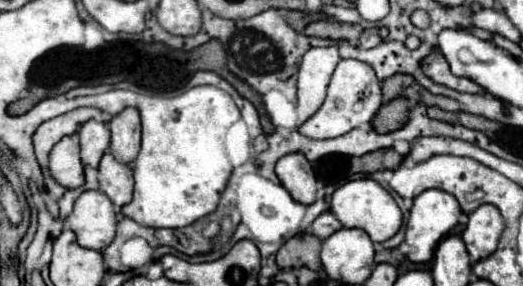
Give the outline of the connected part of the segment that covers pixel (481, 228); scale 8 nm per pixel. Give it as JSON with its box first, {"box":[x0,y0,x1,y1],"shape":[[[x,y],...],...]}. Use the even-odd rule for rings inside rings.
{"box":[462,205,504,261],"shape":[[[480,205],[474,213],[470,213],[468,225],[462,233],[462,241],[466,243],[470,259],[480,261],[494,253],[502,231],[504,221],[494,205]]]}

